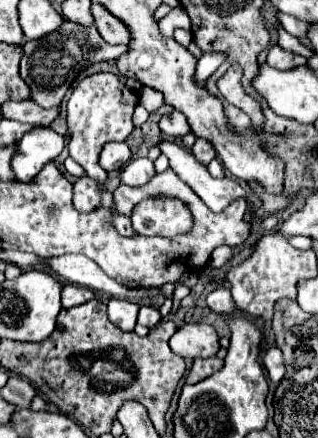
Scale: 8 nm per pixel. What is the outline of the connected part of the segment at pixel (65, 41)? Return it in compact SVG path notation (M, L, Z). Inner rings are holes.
M64 21L60 29L52 31L50 35L36 39L36 41L26 41L24 45L24 57L20 63L20 75L30 87L30 99L38 103L44 109L50 107L60 107L62 97L66 95L68 87L72 85L74 77L88 65L104 59L116 59L124 53L128 53L128 45L108 45L100 33L96 31L94 25L82 27L72 21Z

